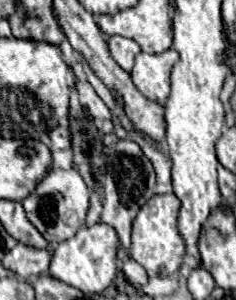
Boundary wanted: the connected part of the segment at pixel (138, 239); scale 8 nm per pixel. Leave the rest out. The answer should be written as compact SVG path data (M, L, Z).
M175 194L165 196L153 196L147 200L147 204L141 206L137 218L133 220L133 232L131 232L131 248L129 254L135 262L139 262L149 276L171 276L179 270L183 264L185 244L177 232L177 214L179 214L179 200Z

